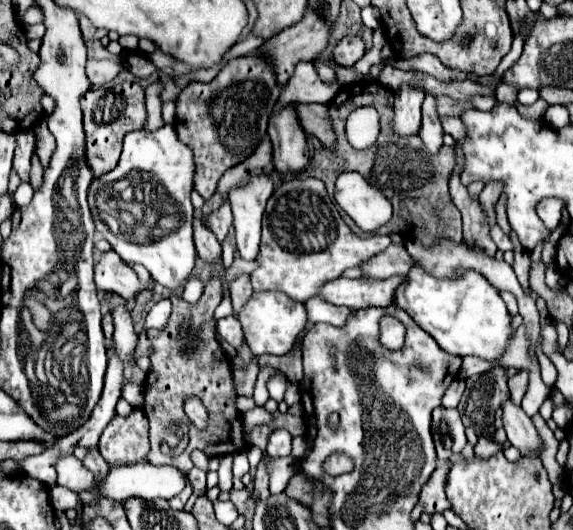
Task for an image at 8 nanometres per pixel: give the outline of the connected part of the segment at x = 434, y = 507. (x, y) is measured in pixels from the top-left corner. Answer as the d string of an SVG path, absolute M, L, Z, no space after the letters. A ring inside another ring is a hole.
M449 461L447 463L439 463L437 469L433 471L429 483L425 483L425 487L421 489L419 501L425 505L427 513L443 513L449 509L449 501L445 497L445 475L449 471Z

